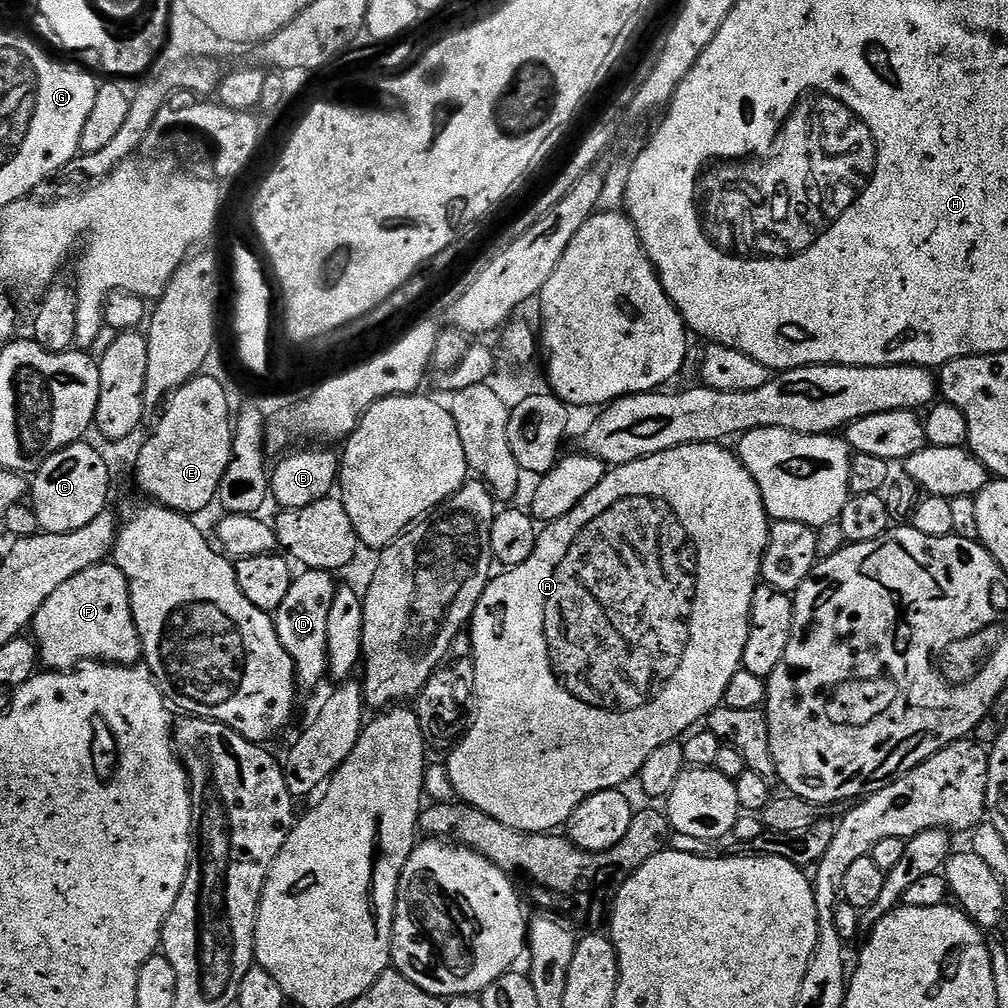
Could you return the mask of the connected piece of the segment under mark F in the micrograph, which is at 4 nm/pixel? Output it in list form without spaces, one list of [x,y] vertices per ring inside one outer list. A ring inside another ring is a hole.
[[[112,562],[95,564],[82,570],[82,574],[74,574],[70,582],[62,582],[62,586],[42,602],[38,614],[32,619],[30,632],[36,641],[39,663],[53,672],[66,672],[89,662],[135,665],[144,655],[132,613],[128,579]]]

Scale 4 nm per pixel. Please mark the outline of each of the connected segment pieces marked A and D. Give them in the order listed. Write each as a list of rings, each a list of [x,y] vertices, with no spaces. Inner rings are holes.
[[[720,442],[715,444],[683,444],[677,448],[671,448],[665,452],[659,452],[653,456],[647,456],[641,460],[635,460],[629,464],[622,464],[605,471],[602,482],[598,482],[598,486],[594,486],[594,490],[590,490],[590,494],[586,494],[586,498],[582,498],[582,502],[578,502],[578,506],[574,506],[574,510],[570,510],[570,514],[549,523],[545,527],[548,529],[545,532],[543,529],[537,535],[534,554],[530,554],[530,558],[526,558],[526,562],[522,562],[517,568],[501,571],[501,576],[500,573],[493,575],[492,579],[488,581],[486,590],[482,594],[470,621],[472,650],[474,661],[476,660],[476,704],[480,709],[476,712],[476,721],[473,724],[471,721],[470,727],[453,747],[457,748],[449,754],[448,760],[446,759],[450,782],[456,790],[457,797],[463,803],[473,804],[478,810],[490,814],[490,818],[498,818],[498,822],[510,826],[515,832],[551,833],[553,830],[559,829],[556,828],[559,824],[560,827],[567,825],[568,819],[574,814],[574,810],[587,796],[593,796],[602,790],[610,790],[611,788],[619,789],[622,782],[626,782],[632,776],[639,776],[640,768],[646,762],[646,758],[650,758],[650,754],[654,754],[654,750],[658,750],[658,746],[666,746],[679,741],[685,733],[699,725],[696,724],[699,720],[701,723],[715,708],[723,705],[726,686],[730,686],[734,674],[741,671],[744,663],[744,647],[748,641],[748,632],[752,629],[752,603],[756,589],[762,580],[760,567],[764,564],[764,551],[768,548],[770,539],[770,517],[767,509],[764,508],[764,498],[760,493],[759,486],[756,485],[756,480],[743,461],[740,460],[739,455],[733,449],[731,452],[730,449],[724,447],[728,446]]]
[[[304,570],[293,579],[290,591],[282,606],[274,614],[278,638],[286,646],[286,654],[296,667],[299,687],[316,688],[328,676],[328,647],[326,646],[326,622],[330,618],[330,604],[338,587],[333,573],[322,570]]]

